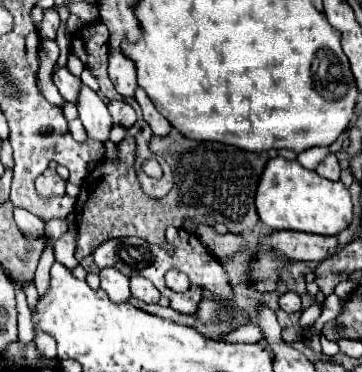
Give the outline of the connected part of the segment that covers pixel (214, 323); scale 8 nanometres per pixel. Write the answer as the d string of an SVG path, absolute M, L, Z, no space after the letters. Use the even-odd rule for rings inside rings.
M204 295L198 303L198 309L190 315L182 315L178 311L174 311L172 307L160 307L160 305L148 305L148 303L142 303L138 299L128 299L130 305L138 307L138 309L144 309L148 313L154 313L158 317L166 317L170 321L176 321L176 323L182 323L182 325L190 325L190 327L196 327L198 333L202 335L208 335L210 339L222 339L226 333L242 327L242 325L248 325L250 323L250 317L246 311L240 311L240 309L234 309L230 305L230 301L224 301L224 299L214 299L214 295Z

